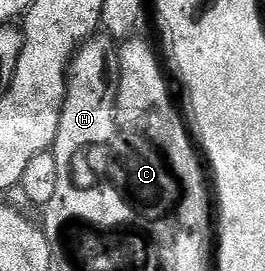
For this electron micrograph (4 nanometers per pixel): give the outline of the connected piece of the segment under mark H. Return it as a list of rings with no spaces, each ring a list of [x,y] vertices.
[[[100,32],[88,39],[77,50],[68,68],[68,87],[62,104],[62,116],[58,120],[58,136],[52,146],[51,154],[58,160],[58,185],[50,204],[42,207],[45,236],[57,237],[68,223],[74,223],[79,217],[100,222],[124,221],[128,218],[128,207],[120,202],[112,190],[94,187],[87,181],[76,182],[76,166],[84,161],[90,148],[96,142],[109,139],[112,134],[114,105],[109,102],[110,90],[118,83],[120,60],[118,46],[107,34]]]

